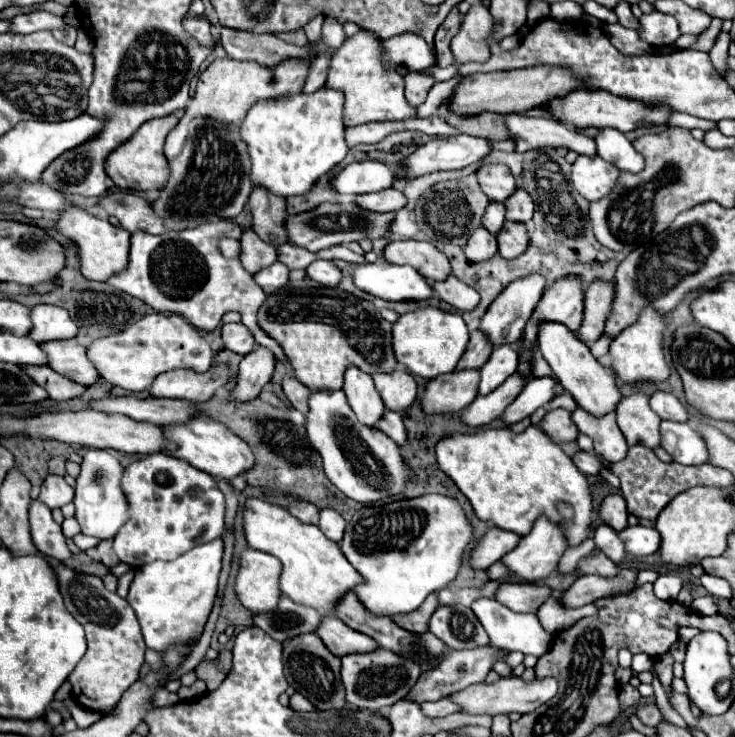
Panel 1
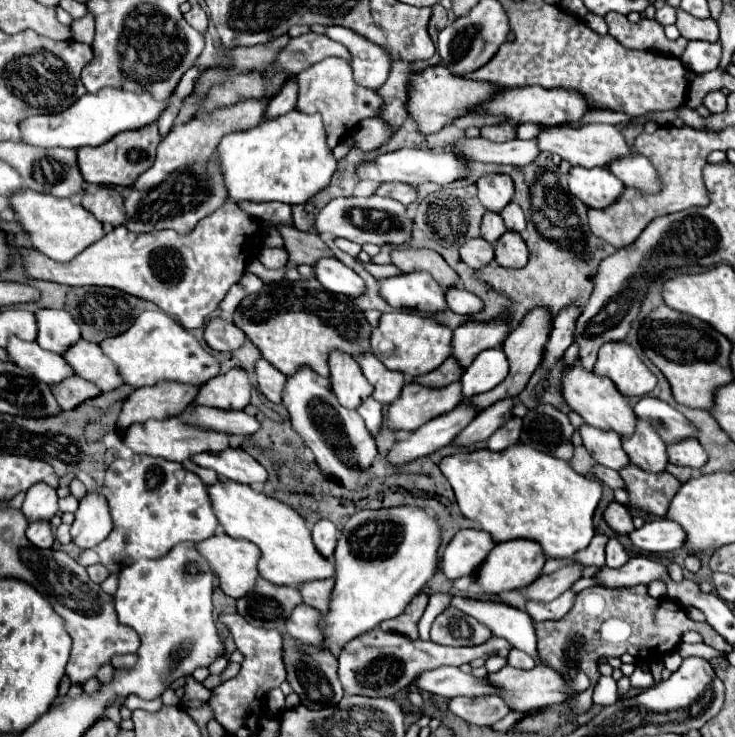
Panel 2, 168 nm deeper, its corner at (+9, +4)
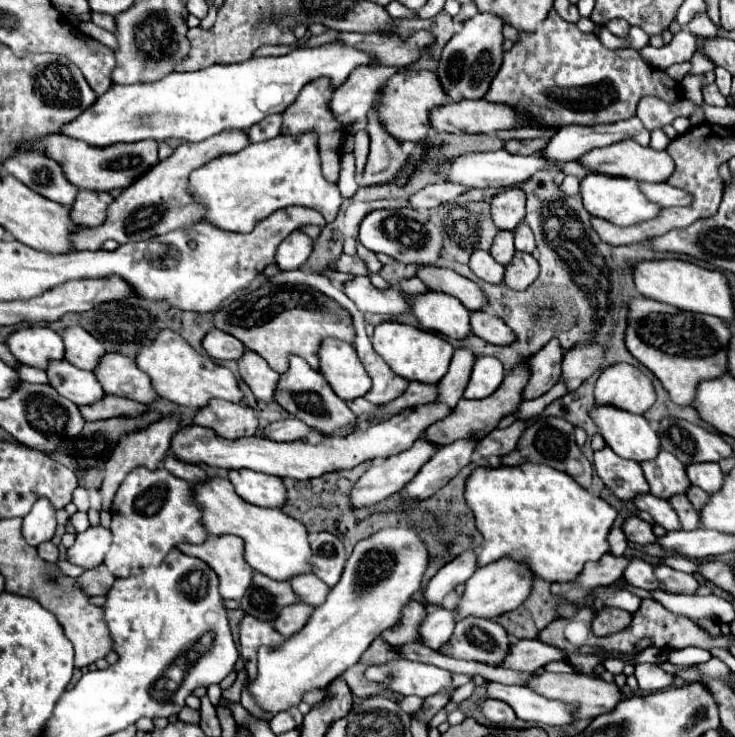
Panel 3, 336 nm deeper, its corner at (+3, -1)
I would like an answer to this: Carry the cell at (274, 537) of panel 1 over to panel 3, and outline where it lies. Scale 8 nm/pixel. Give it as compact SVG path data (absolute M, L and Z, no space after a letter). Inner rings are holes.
M208 478L206 484L196 484L196 502L204 506L204 526L210 534L234 534L244 540L244 558L260 574L274 580L290 580L296 574L312 572L312 548L308 542L306 526L284 514L280 508L262 508L244 502L230 480Z

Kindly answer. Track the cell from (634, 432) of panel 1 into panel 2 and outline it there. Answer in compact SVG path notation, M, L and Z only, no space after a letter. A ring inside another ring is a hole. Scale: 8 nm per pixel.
M638 419L638 429L630 441L622 441L624 451L628 453L630 461L640 467L642 471L650 473L664 473L668 465L668 453L664 441L654 433L654 427L646 421Z

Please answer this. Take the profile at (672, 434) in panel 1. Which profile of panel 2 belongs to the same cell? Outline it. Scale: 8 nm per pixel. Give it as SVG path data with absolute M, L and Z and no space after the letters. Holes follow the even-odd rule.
M696 439L668 445L668 457L670 457L670 463L680 467L692 467L692 469L700 469L708 461L706 451Z

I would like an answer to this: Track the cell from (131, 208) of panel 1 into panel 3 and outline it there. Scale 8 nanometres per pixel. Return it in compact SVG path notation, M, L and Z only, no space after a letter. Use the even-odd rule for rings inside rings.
M80 190L76 196L76 204L72 204L72 220L80 222L82 226L96 228L106 222L106 212L112 202L114 198L108 192Z

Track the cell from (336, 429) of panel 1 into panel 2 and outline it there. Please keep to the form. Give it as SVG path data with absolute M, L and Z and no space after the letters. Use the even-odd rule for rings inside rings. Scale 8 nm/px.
M304 365L294 375L286 377L286 385L282 391L282 405L290 413L294 431L316 455L318 467L324 473L338 479L344 487L360 489L358 473L370 469L374 457L378 455L376 443L370 431L366 429L362 417L358 417L356 411L350 411L336 401L330 381Z

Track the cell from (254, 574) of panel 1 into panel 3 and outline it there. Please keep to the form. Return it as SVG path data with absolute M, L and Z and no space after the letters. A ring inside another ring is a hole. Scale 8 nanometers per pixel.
M210 536L204 544L180 544L176 546L188 556L196 556L206 562L220 578L222 598L240 600L252 582L254 570L244 562L244 540L238 536Z

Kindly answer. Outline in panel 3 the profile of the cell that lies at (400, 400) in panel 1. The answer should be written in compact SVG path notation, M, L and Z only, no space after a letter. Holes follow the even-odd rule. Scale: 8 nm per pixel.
M356 318L356 340L354 340L354 348L358 352L360 362L364 364L368 376L372 378L372 390L364 396L368 402L374 402L378 406L384 406L392 400L396 400L400 394L404 394L404 390L408 388L408 380L400 378L398 374L392 374L392 370L388 370L388 364L374 352L370 338L366 336L364 330L364 322L360 318Z

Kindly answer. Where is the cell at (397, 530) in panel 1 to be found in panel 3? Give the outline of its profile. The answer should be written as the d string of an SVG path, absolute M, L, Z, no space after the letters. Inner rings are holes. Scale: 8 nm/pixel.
M388 526L360 540L344 566L340 582L330 590L326 602L314 608L308 624L292 638L286 638L282 648L262 646L258 650L258 678L250 682L250 692L254 694L258 706L268 712L266 720L276 716L278 712L288 710L290 706L298 706L304 692L326 688L336 676L340 676L346 668L354 666L360 660L362 652L372 644L374 638L378 638L384 630L396 626L396 622L400 622L400 612L404 610L404 606L412 600L412 594L420 590L428 562L428 548L412 528Z

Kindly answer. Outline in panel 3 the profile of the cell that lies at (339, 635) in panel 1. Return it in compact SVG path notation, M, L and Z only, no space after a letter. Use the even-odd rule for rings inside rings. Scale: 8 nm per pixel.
M298 602L294 606L286 606L278 618L274 620L274 628L284 636L284 638L290 638L292 634L296 634L296 630L302 630L308 622L308 616L312 614L312 606L304 604L304 602Z

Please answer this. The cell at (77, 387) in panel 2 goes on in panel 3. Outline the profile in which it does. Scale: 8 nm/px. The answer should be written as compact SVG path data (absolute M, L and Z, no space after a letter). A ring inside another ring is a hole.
M104 394L104 398L100 398L100 402L92 404L92 406L78 406L80 414L84 420L104 420L104 418L112 418L112 416L132 416L132 414L142 414L146 410L144 404L128 400L128 398L120 398L120 396L112 396L112 394Z

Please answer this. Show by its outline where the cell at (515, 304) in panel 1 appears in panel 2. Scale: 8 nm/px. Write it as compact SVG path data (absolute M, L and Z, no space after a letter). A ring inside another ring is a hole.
M468 321L454 331L450 357L454 357L454 361L458 361L458 365L460 365L460 369L466 371L468 365L474 361L474 357L480 351L498 347L506 337L508 337L508 333L506 333L506 329L502 329L502 325Z

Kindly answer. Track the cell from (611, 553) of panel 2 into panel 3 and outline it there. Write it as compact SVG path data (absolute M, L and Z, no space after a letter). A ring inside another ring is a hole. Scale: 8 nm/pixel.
M628 556L628 566L624 568L622 578L628 584L644 588L644 590L664 590L662 584L652 574L652 566L648 562L644 562L642 558L636 558L636 556Z

